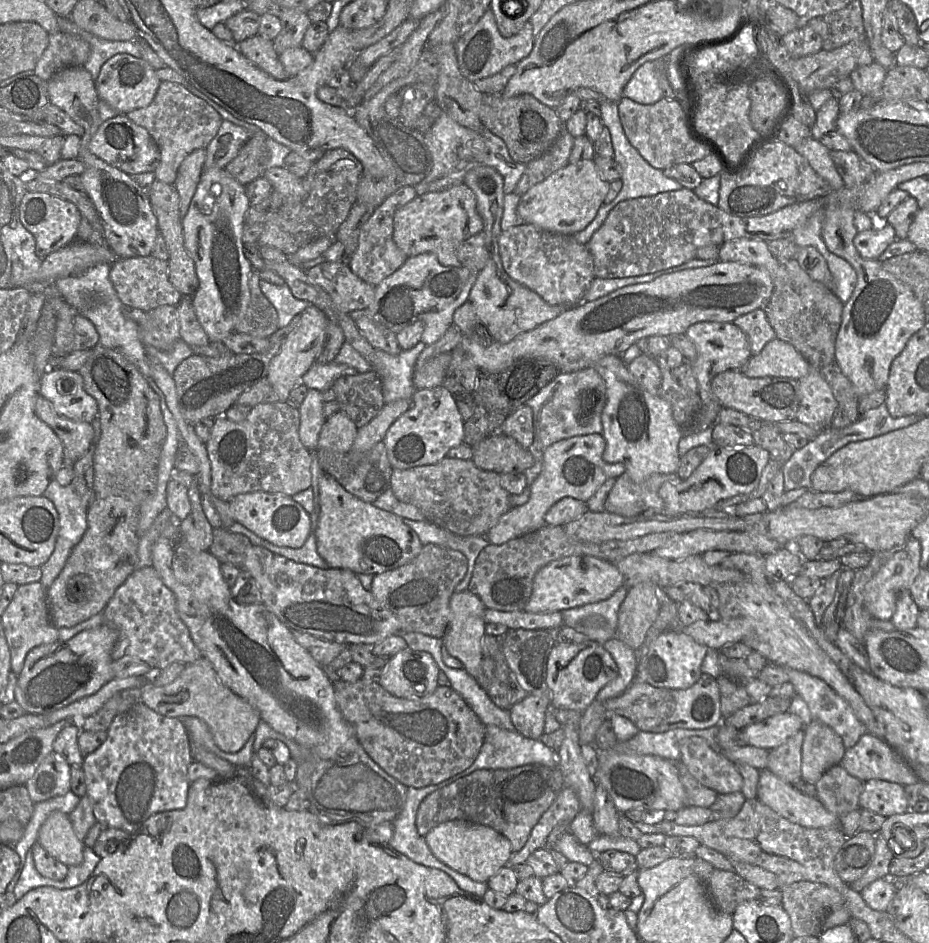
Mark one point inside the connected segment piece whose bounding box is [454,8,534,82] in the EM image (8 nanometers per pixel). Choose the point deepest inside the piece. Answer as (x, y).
(482, 51)

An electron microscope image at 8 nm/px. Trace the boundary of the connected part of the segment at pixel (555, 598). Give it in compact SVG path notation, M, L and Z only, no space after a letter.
M569 556L554 560L538 570L532 594L522 611L533 613L561 612L609 598L625 584L615 563L594 556Z

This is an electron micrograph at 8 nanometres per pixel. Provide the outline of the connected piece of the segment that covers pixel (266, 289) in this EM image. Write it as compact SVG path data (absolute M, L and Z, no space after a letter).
M261 280L260 288L264 296L276 309L279 328L288 325L297 314L309 306L307 301L296 298L286 283L274 285Z

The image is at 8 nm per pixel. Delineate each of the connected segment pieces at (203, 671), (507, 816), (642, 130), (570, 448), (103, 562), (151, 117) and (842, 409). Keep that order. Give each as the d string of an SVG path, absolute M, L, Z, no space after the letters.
M203 657L186 665L168 685L153 686L146 681L142 686L140 701L163 716L194 716L201 719L208 726L214 743L229 753L238 752L245 745L261 720L259 712L253 706L222 684L212 664Z
M533 763L510 769L475 770L426 796L417 811L416 828L424 837L433 828L447 821L461 820L482 824L505 836L511 842L512 852L515 853L525 846L533 828L564 787L564 777L558 765L546 766Z
M622 97L618 101L618 114L627 139L654 168L664 170L676 164L692 164L710 154L708 146L693 134L689 114L677 99L663 97L654 104L644 105Z
M600 434L577 436L559 441L544 452L542 471L530 486L530 498L522 506L510 509L485 535L492 545L501 545L509 540L535 532L545 525L545 516L559 500L570 497L587 503L596 491L608 480L617 479L625 473L622 463L604 461L606 441Z
M96 345L78 371L85 391L97 402L100 438L94 454L94 501L87 510L87 529L63 569L46 591L50 620L57 628L73 627L104 610L116 589L137 569L138 516L142 502L157 485L158 464L166 425L159 396L139 369L120 352Z
M168 81L161 82L147 107L130 111L126 116L144 127L154 139L160 152L160 164L154 174L156 179L167 184L175 183L181 163L191 152L208 147L223 121L206 101L193 95L182 84Z
M795 257L761 262L760 267L769 272L774 285L772 296L763 308L776 337L793 345L830 385L838 403L830 426L849 426L859 417L858 396L851 381L841 371L835 356L835 342L842 322L844 303L830 288L813 280Z

